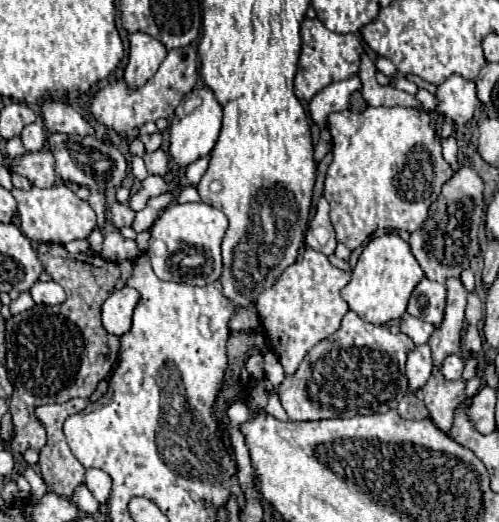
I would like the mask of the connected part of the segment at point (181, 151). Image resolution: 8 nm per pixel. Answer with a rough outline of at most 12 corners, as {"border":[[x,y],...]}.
{"border":[[206,87],[190,91],[168,129],[180,167],[206,157],[222,107]]}

